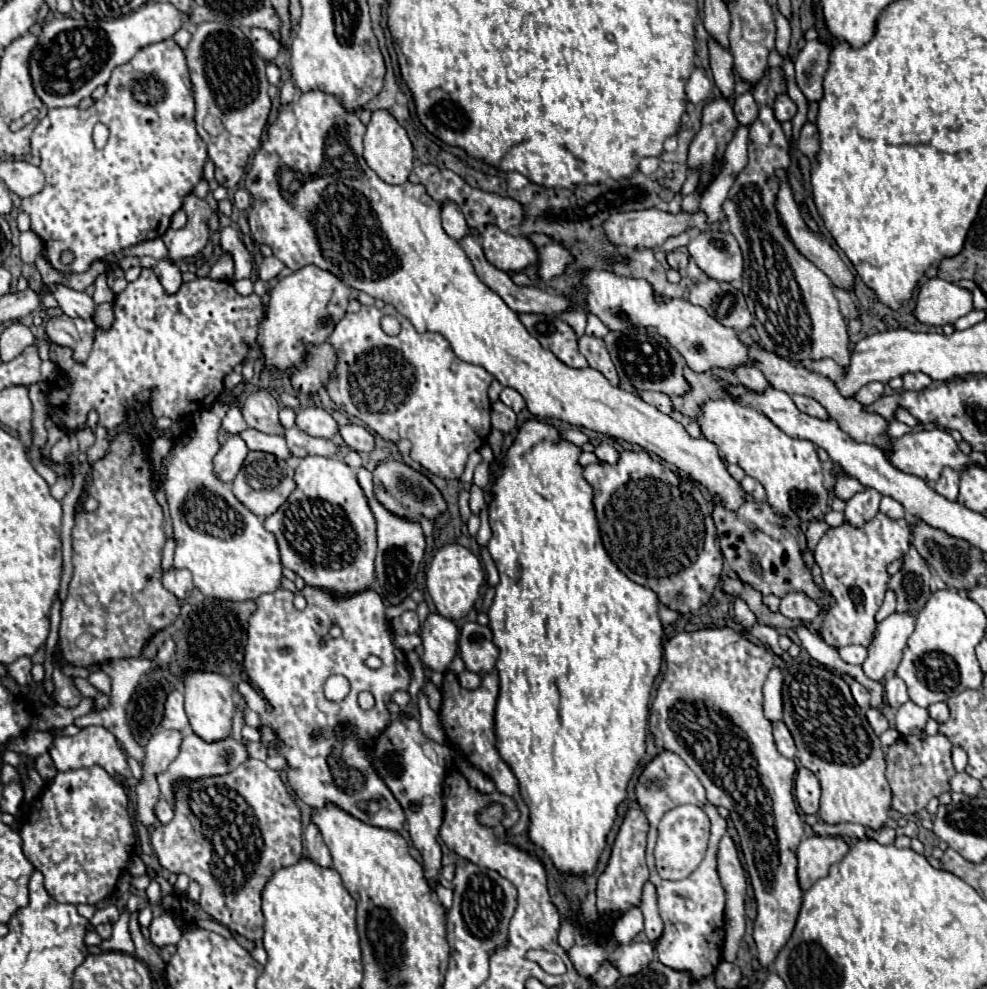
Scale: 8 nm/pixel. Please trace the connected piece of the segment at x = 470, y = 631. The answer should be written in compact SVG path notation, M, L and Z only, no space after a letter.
M476 621L464 623L460 629L460 657L468 671L478 673L480 677L494 671L498 659L498 647L492 641L492 631L488 625Z

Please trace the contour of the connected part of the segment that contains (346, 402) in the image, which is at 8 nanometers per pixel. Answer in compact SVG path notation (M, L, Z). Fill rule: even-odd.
M386 305L384 309L362 307L358 313L346 313L344 319L334 327L328 343L336 349L338 361L334 371L326 381L326 391L330 399L342 407L348 415L366 423L372 431L388 441L410 439L412 451L410 457L420 463L426 471L446 477L458 479L464 473L468 455L478 451L488 435L490 435L490 399L488 387L492 383L492 375L478 365L464 363L456 359L448 341L438 333L418 333L412 323L400 315L394 307ZM384 315L394 315L402 331L396 337L386 335L380 329L380 319Z

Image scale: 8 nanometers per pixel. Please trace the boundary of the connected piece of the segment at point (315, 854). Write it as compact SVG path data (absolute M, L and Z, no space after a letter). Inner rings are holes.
M308 825L308 829L304 831L304 839L306 839L308 857L310 857L316 865L320 865L320 867L330 867L330 865L332 865L332 859L330 859L328 847L324 845L322 835L320 835L320 831L316 829L316 825Z

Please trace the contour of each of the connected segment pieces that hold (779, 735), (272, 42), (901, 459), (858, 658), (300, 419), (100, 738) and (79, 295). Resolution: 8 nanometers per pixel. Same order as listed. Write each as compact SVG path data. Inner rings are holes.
M776 721L774 723L774 741L776 741L778 751L784 757L788 757L788 759L794 759L796 757L796 745L794 745L794 739L792 739L786 723L782 723L782 721Z
M252 29L250 43L256 49L256 53L262 55L264 61L274 61L278 57L280 43L272 37L270 31L266 31L266 29Z
M922 429L922 431L906 433L898 441L892 441L892 449L886 451L886 457L890 459L890 463L896 469L910 473L910 475L916 475L916 477L922 477L930 483L934 483L938 479L938 475L944 467L952 467L956 471L962 471L968 465L968 457L958 449L952 435L948 435L942 429Z
M850 645L850 647L842 647L842 649L838 649L838 653L840 653L840 657L846 661L846 663L850 663L850 665L862 665L864 663L864 659L866 659L866 647L862 647L862 645Z
M308 407L308 409L300 409L296 415L296 425L312 435L312 437L334 437L338 433L338 423L334 421L334 417L322 409L322 407Z
M84 727L78 735L57 737L49 749L54 767L57 771L70 771L70 769L78 769L78 767L90 767L90 765L100 765L104 767L110 775L122 775L122 777L130 777L130 769L126 763L124 753L120 751L116 737L106 729L106 727Z
M54 283L54 285L46 285L46 293L52 295L58 301L58 307L68 315L68 317L82 317L82 319L90 319L94 313L94 301L92 297L88 297L82 291L74 291L66 285Z

